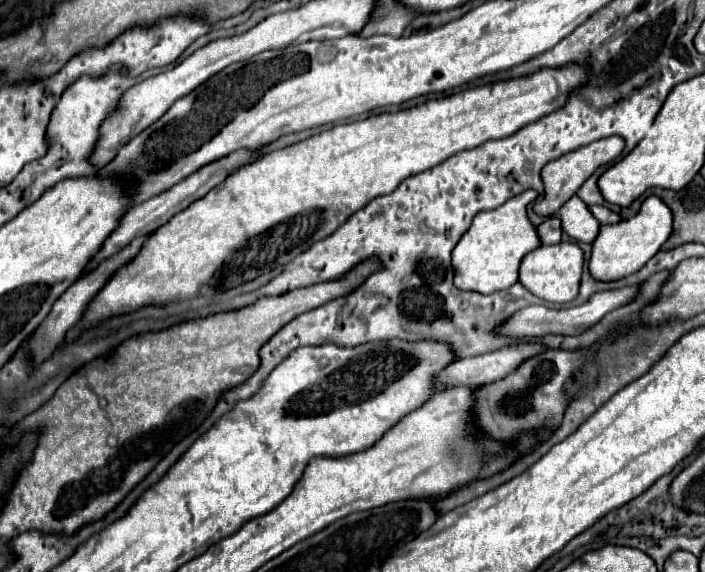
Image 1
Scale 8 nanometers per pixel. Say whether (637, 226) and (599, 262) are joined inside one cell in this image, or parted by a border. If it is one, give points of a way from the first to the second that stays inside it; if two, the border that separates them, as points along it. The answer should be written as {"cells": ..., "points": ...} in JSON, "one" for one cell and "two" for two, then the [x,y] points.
{"cells":"one","points":[[609,237],[597,252]]}

